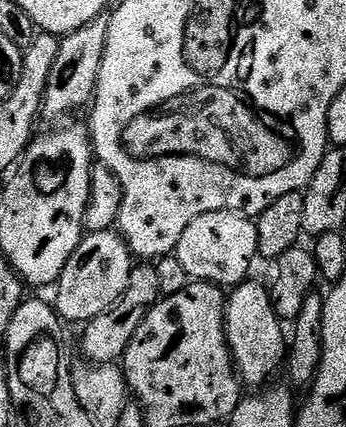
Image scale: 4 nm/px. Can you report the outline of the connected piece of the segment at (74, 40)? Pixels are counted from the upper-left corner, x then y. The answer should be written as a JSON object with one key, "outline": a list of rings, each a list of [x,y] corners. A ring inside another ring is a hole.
{"outline":[[[93,19],[82,29],[63,36],[58,49],[58,61],[54,61],[54,69],[50,69],[50,79],[44,89],[43,114],[52,119],[60,119],[79,107],[87,108],[96,93],[98,69],[102,65],[102,57],[106,49],[108,36],[108,19]]]}

